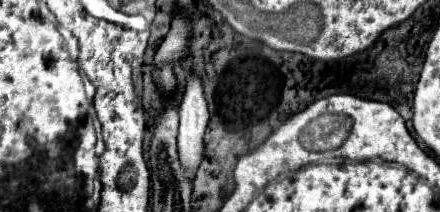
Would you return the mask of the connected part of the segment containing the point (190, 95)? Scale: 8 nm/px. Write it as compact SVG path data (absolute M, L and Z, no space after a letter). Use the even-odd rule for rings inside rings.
M192 74L186 80L184 98L180 104L178 154L184 174L194 182L204 158L204 130L208 124L208 108L202 94L202 82Z

